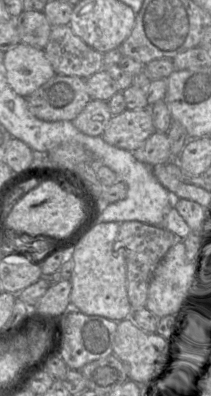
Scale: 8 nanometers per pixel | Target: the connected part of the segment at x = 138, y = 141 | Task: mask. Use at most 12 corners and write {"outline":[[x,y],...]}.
{"outline":[[150,108],[112,116],[101,136],[134,152],[154,132]]}

